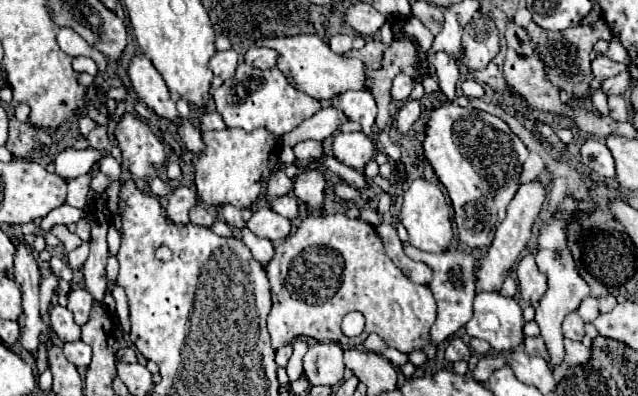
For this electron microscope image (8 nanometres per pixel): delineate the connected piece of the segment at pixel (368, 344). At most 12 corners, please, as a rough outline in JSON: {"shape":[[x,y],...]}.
{"shape":[[375,333],[365,339],[363,347],[373,353],[383,353],[385,343]]}

